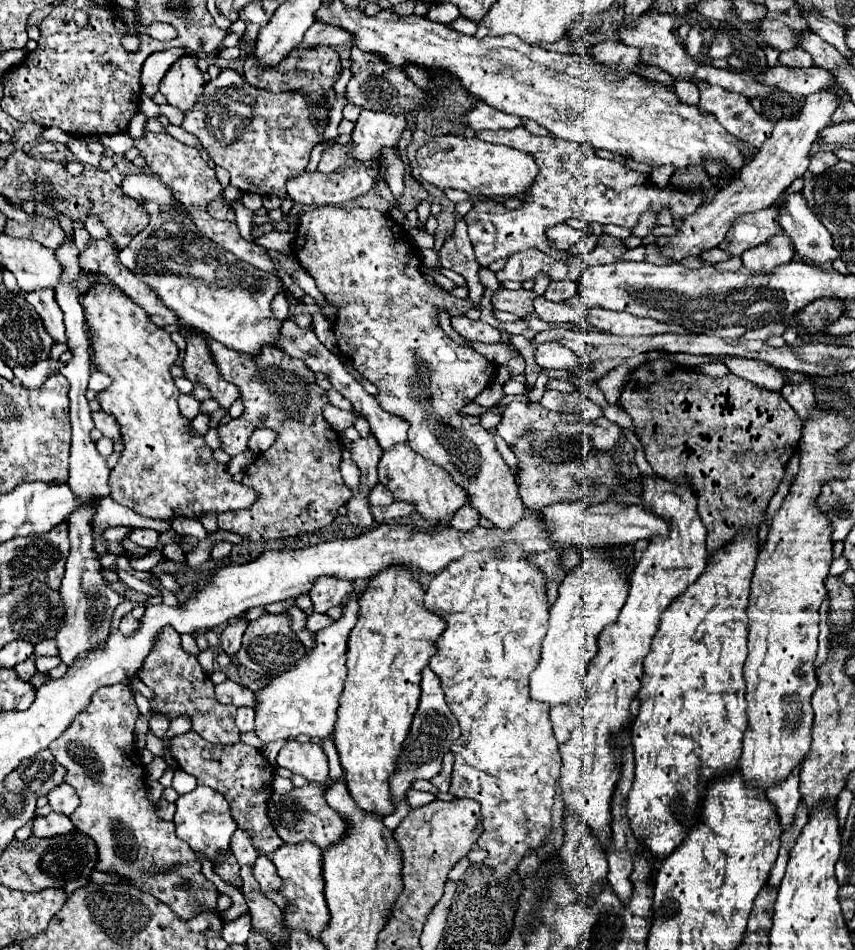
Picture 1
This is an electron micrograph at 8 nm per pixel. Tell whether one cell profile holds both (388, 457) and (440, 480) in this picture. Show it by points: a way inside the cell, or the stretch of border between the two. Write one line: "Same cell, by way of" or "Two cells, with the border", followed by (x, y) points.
Same cell, by way of (409, 486)

